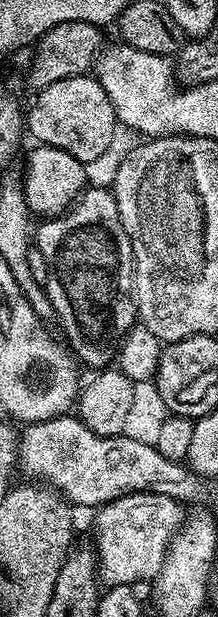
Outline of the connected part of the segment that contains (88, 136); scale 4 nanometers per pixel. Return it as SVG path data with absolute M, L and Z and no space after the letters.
M94 75L74 76L61 82L53 82L53 86L38 89L35 105L25 116L25 128L36 136L39 144L48 144L57 150L65 150L65 154L73 154L84 166L91 166L111 148L111 139L115 136L117 121L115 108L109 102L109 94L105 94Z

